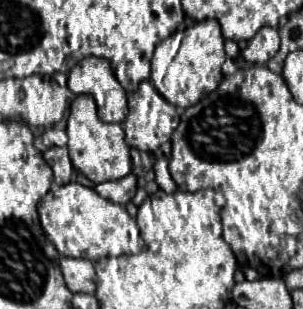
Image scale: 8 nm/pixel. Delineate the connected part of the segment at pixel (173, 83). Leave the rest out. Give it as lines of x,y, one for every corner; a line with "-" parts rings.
204,20
182,30
182,34
172,34
168,40
156,46
152,58
150,82
168,102
172,102
178,108
188,108
200,102
200,98
204,98
212,90
216,90
216,86
222,82
220,68
224,60
226,54
224,54
224,36
220,32
220,24
216,20

